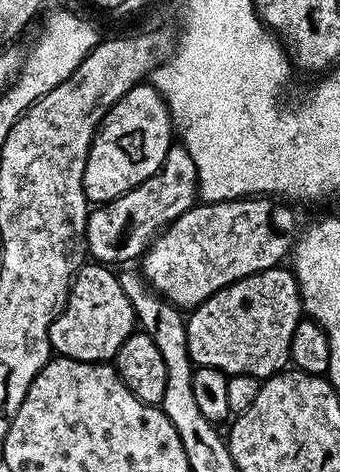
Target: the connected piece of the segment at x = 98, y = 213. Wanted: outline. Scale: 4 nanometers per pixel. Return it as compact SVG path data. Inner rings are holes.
M172 143L165 154L165 162L153 175L145 178L145 182L88 211L87 250L90 259L108 266L123 264L126 260L138 261L160 232L195 207L198 191L197 166L193 166L189 150L185 150L182 143Z

